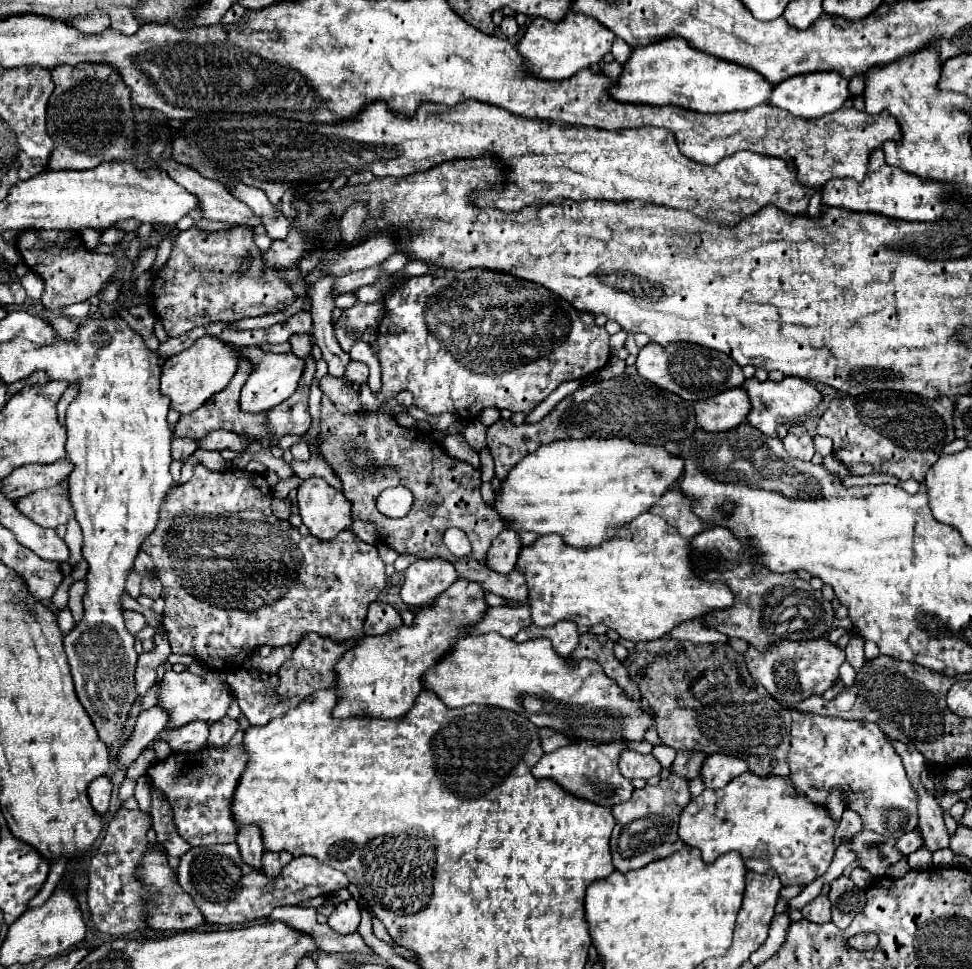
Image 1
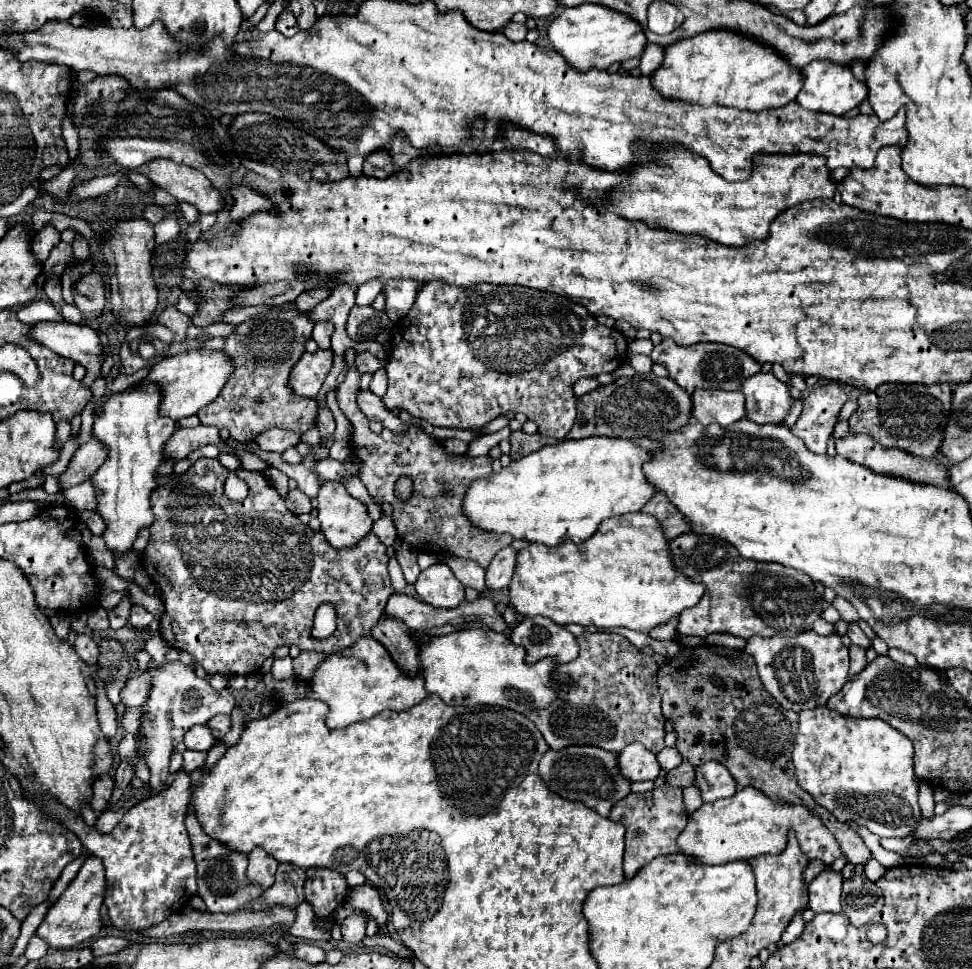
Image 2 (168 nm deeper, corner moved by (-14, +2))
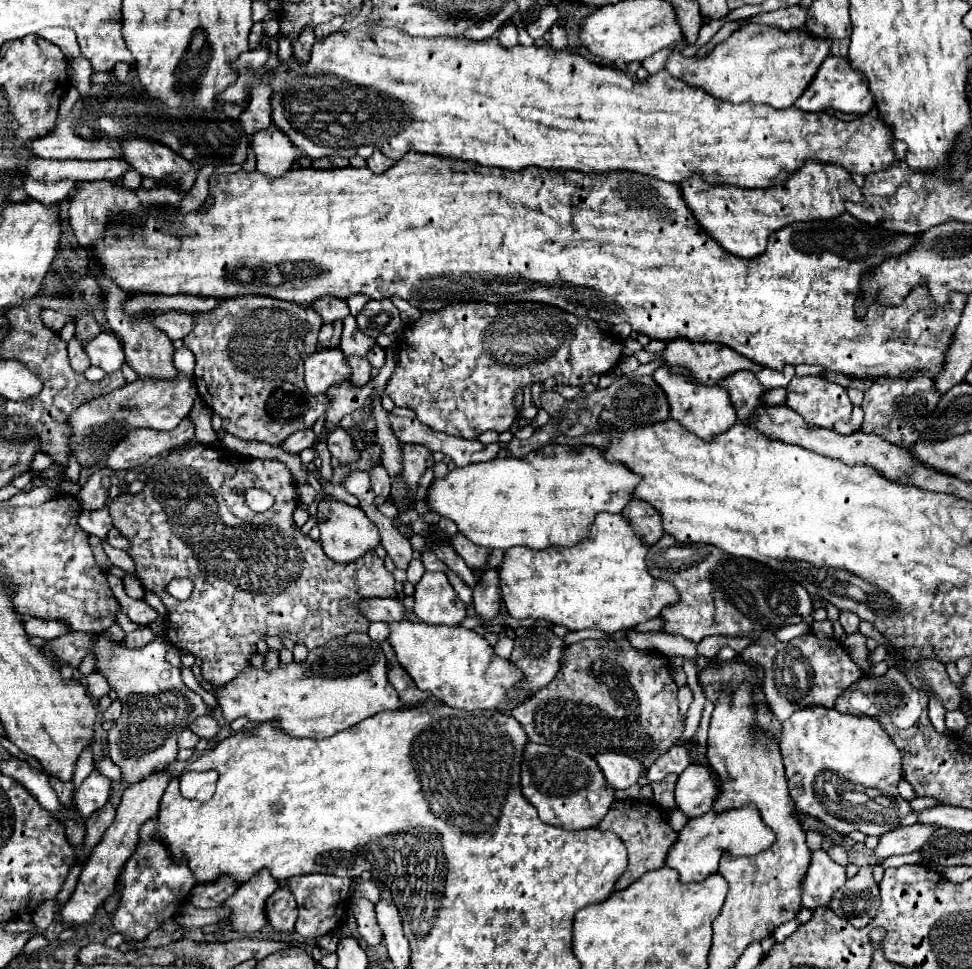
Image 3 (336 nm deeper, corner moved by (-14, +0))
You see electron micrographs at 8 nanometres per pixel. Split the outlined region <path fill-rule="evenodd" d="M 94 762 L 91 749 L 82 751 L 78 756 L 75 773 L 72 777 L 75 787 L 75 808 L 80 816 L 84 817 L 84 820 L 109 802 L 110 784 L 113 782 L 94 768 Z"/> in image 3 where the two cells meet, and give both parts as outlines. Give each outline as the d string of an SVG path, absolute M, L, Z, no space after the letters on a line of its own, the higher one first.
M91 749L82 751L78 756L76 763L75 773L72 777L72 783L74 783L75 790L78 790L78 786L82 784L82 781L90 775L94 770L94 758Z
M94 768L78 786L78 790L74 791L75 808L77 808L80 816L84 817L84 820L91 817L95 811L99 811L106 802L109 802L110 784L112 782Z

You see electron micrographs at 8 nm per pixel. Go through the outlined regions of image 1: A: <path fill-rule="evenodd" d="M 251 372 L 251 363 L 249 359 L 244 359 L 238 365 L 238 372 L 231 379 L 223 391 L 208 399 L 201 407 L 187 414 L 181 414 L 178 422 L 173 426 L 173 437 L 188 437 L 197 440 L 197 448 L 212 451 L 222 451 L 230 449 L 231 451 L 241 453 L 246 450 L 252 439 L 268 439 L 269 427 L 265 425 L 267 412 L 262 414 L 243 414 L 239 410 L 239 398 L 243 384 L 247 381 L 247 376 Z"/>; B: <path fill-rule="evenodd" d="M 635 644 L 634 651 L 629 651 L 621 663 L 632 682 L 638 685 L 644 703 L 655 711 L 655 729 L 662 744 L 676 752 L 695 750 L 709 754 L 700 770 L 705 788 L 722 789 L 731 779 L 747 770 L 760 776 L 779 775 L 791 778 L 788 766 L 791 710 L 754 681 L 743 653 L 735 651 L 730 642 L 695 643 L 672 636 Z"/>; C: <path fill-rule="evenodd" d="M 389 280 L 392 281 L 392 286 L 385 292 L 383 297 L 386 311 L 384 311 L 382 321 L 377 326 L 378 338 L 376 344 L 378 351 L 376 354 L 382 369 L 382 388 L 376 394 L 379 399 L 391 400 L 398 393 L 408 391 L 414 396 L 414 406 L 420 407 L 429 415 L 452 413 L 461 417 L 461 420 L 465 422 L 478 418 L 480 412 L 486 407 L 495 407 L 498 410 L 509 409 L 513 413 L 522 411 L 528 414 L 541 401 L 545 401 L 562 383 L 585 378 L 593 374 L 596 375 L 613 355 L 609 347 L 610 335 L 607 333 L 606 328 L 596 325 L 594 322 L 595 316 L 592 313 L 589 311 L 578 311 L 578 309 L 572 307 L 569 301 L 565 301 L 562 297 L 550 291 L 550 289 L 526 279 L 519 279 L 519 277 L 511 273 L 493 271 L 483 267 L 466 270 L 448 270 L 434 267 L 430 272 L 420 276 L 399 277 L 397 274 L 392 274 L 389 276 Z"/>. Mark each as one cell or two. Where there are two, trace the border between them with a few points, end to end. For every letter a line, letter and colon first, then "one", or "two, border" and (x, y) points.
A: two, border (251, 439), (248, 436), (225, 429), (215, 429), (209, 430), (197, 440)
B: two, border (709, 754), (724, 752), (737, 756), (746, 763), (748, 769)
C: one

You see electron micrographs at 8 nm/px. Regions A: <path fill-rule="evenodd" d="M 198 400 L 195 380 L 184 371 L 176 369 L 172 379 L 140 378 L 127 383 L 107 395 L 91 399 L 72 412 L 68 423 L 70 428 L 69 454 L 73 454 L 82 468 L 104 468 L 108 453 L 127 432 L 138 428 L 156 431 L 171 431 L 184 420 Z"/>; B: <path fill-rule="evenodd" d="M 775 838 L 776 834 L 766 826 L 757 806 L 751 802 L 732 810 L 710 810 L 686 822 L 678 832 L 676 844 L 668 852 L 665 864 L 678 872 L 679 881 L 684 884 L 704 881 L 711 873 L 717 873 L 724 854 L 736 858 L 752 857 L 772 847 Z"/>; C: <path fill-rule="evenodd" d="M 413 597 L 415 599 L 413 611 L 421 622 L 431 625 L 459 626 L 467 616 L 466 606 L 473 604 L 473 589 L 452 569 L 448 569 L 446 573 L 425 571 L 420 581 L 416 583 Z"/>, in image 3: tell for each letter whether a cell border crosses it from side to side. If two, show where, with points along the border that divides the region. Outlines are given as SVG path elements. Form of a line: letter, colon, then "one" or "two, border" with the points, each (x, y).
A: one
B: one
C: two, border (446, 573), (445, 575), (453, 590), (466, 605)

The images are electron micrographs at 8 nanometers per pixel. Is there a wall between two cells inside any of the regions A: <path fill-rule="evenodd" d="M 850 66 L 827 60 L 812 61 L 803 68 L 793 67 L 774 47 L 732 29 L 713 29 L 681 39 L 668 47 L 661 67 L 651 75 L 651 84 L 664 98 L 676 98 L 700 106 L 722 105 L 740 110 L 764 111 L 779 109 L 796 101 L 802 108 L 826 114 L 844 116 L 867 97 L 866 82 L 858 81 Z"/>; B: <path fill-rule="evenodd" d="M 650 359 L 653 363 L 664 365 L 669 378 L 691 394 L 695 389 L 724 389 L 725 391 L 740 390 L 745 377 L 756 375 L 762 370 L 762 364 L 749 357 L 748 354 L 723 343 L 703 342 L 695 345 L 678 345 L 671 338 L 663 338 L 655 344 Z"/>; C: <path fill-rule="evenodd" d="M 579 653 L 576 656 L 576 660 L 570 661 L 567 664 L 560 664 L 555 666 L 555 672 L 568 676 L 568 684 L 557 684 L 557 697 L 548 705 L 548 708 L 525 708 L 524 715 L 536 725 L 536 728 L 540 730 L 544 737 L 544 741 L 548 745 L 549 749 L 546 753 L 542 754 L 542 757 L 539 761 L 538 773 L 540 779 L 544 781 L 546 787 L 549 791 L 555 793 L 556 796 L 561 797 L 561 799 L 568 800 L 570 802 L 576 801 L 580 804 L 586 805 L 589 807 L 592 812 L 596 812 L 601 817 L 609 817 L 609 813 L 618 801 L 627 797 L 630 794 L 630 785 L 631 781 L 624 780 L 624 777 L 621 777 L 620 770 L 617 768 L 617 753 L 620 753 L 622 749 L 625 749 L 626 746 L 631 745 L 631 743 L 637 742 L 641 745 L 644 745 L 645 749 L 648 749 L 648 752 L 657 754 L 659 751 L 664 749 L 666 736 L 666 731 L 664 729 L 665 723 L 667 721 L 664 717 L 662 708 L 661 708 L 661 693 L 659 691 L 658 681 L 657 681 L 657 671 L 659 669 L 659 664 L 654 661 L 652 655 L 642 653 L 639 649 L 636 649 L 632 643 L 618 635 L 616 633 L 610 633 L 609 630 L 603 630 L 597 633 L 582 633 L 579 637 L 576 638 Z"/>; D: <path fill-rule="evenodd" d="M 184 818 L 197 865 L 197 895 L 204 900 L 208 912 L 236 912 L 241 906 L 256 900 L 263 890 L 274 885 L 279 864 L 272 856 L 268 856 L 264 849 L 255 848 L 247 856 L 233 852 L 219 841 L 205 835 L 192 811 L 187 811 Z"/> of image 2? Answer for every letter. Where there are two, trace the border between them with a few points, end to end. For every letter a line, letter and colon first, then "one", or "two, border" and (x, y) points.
A: two, border (801, 68), (803, 80), (795, 100)
B: one
C: two, border (549, 749), (557, 750), (571, 744), (590, 744), (616, 753)
D: two, border (247, 856), (245, 874), (263, 889)

